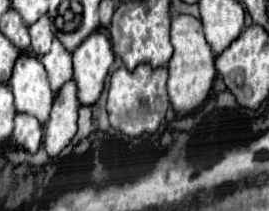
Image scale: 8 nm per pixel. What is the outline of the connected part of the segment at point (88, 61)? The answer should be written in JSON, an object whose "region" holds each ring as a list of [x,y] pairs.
{"region":[[[93,32],[73,52],[73,80],[77,82],[79,102],[83,106],[97,102],[113,60],[115,56],[105,32]]]}

